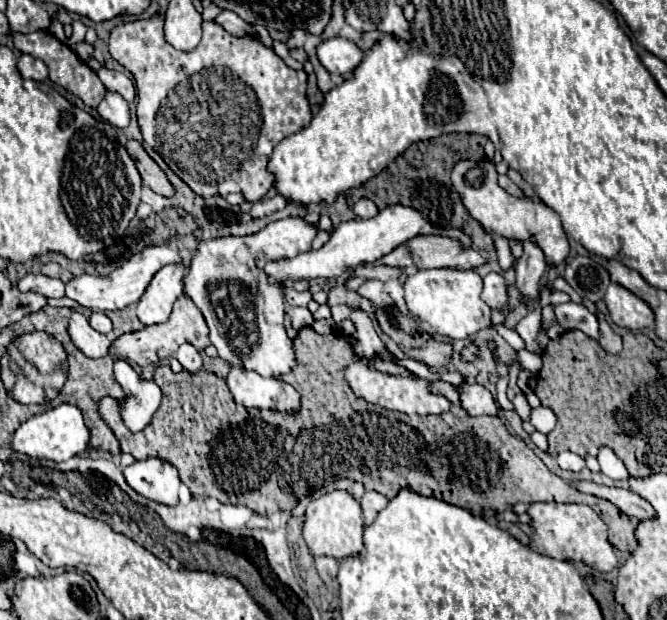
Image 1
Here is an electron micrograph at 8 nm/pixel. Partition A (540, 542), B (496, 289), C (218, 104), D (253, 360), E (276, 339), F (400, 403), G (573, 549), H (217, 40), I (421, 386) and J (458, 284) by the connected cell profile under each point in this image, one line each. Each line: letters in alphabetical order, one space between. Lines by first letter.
A G
B
C H
D E
F I
J

